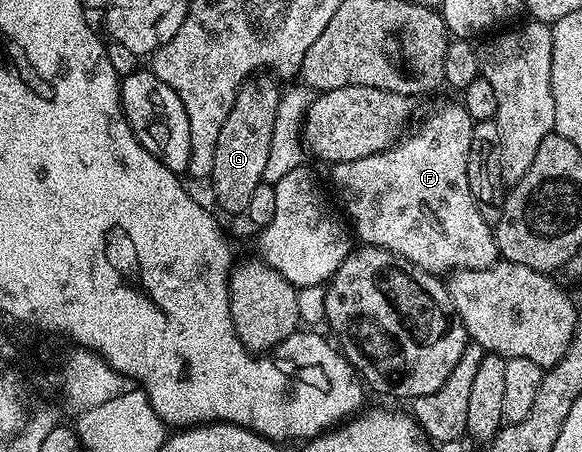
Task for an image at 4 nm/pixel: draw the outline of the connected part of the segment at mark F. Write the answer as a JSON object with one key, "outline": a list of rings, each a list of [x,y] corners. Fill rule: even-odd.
{"outline":[[[454,101],[454,103],[448,104],[447,107],[442,107],[439,111],[432,112],[411,135],[403,134],[400,141],[395,143],[394,146],[389,147],[387,151],[381,151],[368,157],[360,157],[356,161],[336,163],[329,168],[330,179],[334,182],[335,192],[333,191],[333,194],[335,196],[338,194],[339,197],[342,198],[342,203],[346,206],[346,211],[344,210],[345,218],[352,228],[353,234],[357,236],[357,238],[359,235],[359,237],[362,238],[361,242],[365,244],[365,246],[379,247],[385,251],[391,251],[400,257],[404,257],[408,261],[412,261],[417,267],[422,267],[426,271],[435,273],[484,269],[485,267],[490,267],[493,263],[499,262],[498,246],[494,240],[491,224],[489,222],[486,224],[485,217],[478,212],[478,210],[480,210],[479,204],[476,202],[472,192],[470,192],[470,186],[468,185],[468,153],[472,145],[472,129],[474,128],[474,124],[474,119],[468,117],[468,113],[462,107],[461,102]]]}

